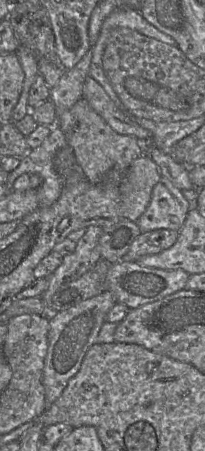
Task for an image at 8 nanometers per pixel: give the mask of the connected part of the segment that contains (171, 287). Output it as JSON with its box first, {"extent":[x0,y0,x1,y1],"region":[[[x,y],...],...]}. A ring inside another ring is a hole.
{"extent":[106,260,189,309],"region":[[[121,260],[111,266],[107,274],[106,289],[114,294],[116,303],[135,309],[184,289],[189,276],[182,269],[163,270],[142,266],[137,261]]]}

